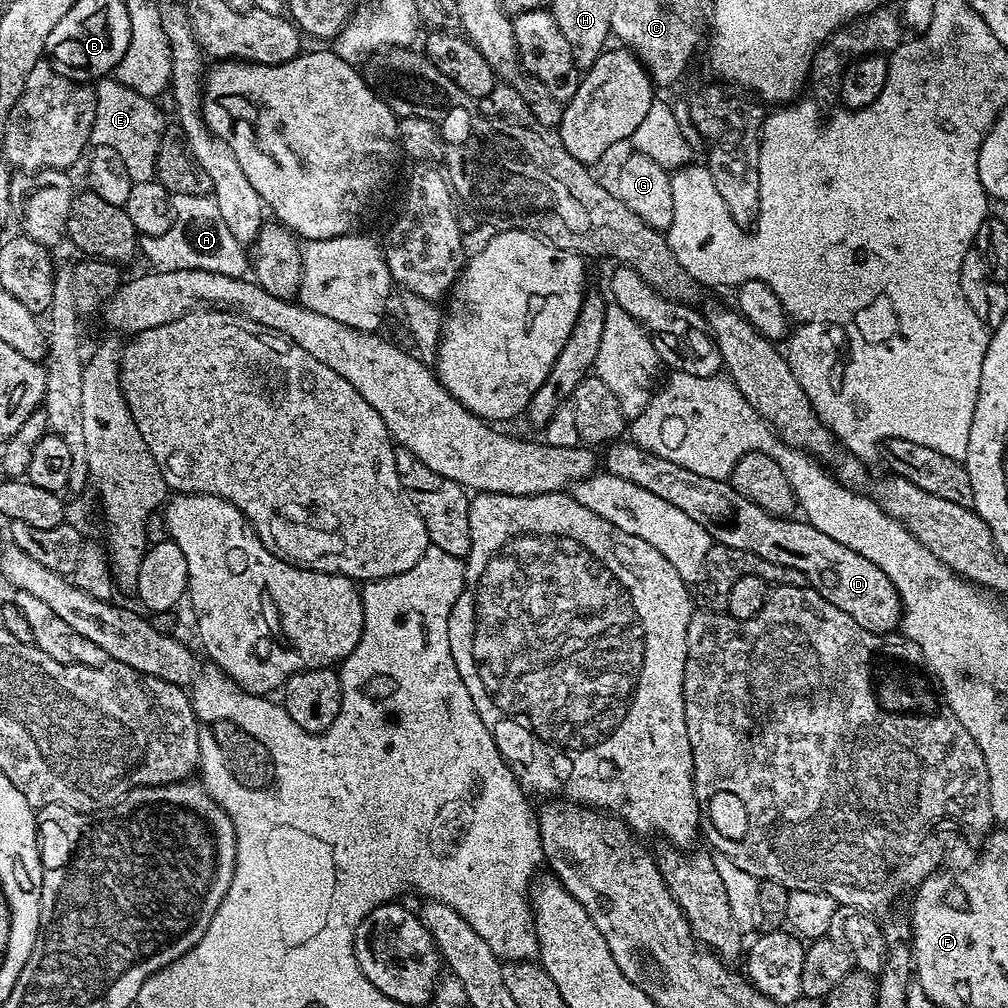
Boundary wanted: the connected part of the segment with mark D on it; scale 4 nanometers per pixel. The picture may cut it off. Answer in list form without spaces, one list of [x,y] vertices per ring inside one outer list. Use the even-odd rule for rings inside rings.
[[[627,439],[609,443],[603,452],[602,468],[607,475],[617,476],[633,489],[641,488],[644,491],[641,493],[674,505],[682,514],[694,518],[702,530],[712,535],[715,543],[734,546],[734,550],[750,550],[750,554],[758,554],[758,558],[766,558],[766,562],[774,562],[790,570],[802,570],[811,588],[822,594],[826,602],[834,602],[838,610],[846,610],[858,626],[876,632],[876,624],[895,625],[899,621],[902,615],[900,596],[890,578],[886,578],[886,574],[882,574],[870,558],[854,554],[854,550],[842,546],[842,542],[834,542],[834,538],[822,534],[822,530],[813,524],[800,518],[771,516],[762,510],[762,506],[754,506],[750,498],[742,498],[728,480],[694,474],[694,470],[686,470],[653,452],[647,452]]]

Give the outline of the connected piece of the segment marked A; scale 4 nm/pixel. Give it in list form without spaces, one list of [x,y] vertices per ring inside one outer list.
[[[176,195],[170,200],[172,213],[169,230],[162,236],[142,236],[141,253],[150,260],[157,271],[173,272],[180,269],[200,269],[210,273],[226,274],[242,278],[249,269],[247,251],[227,229],[218,204],[213,197],[200,195]]]

